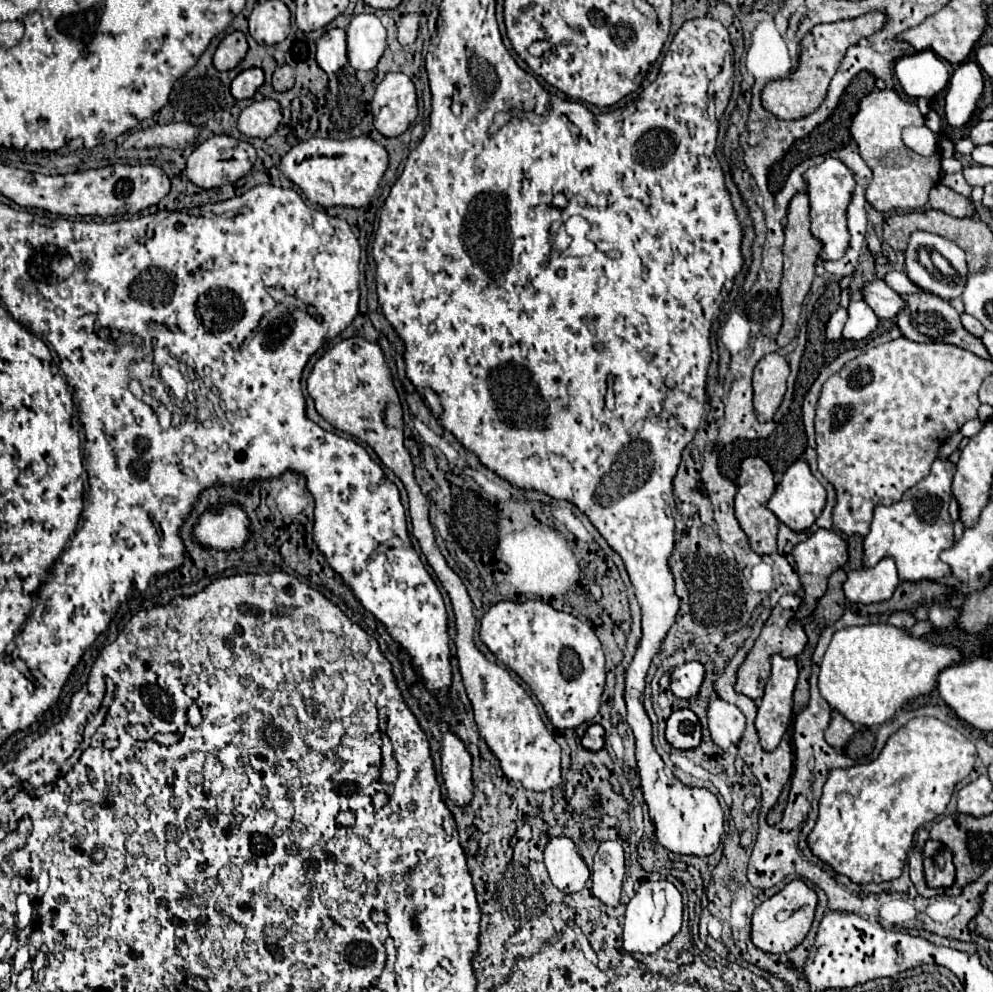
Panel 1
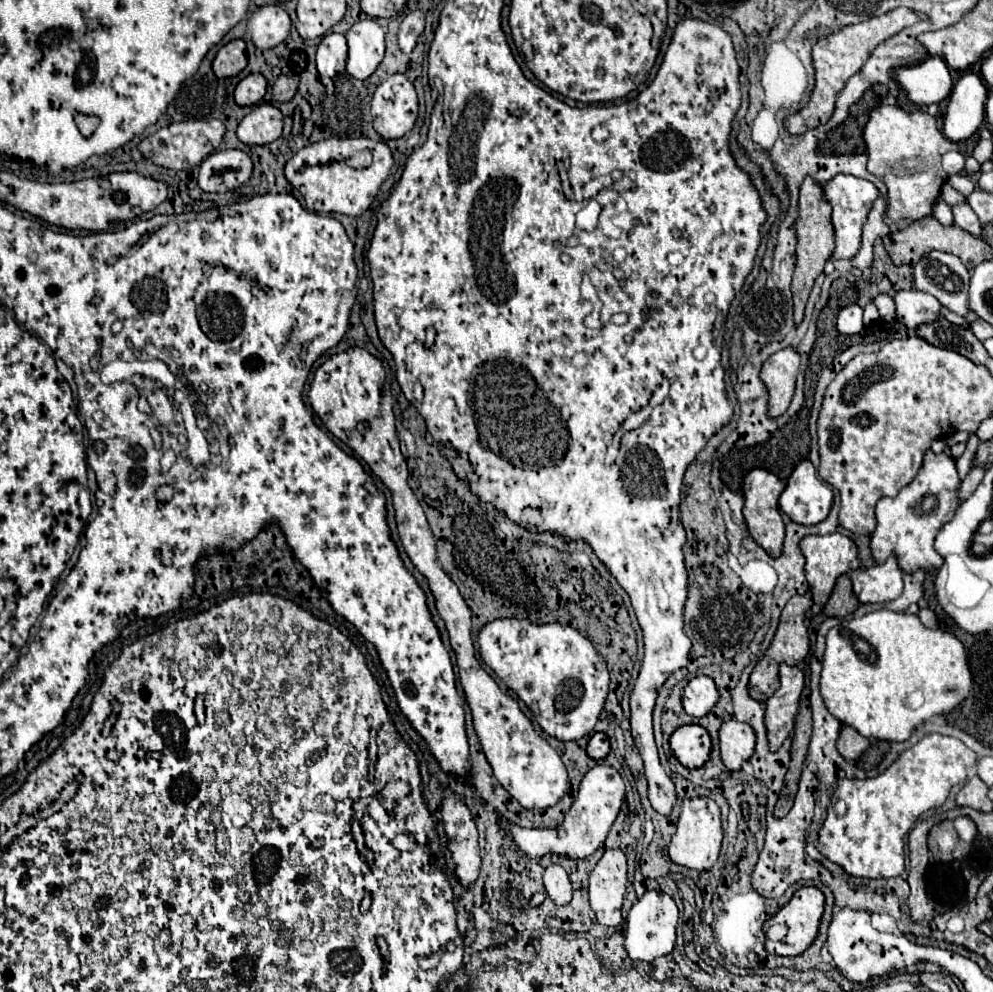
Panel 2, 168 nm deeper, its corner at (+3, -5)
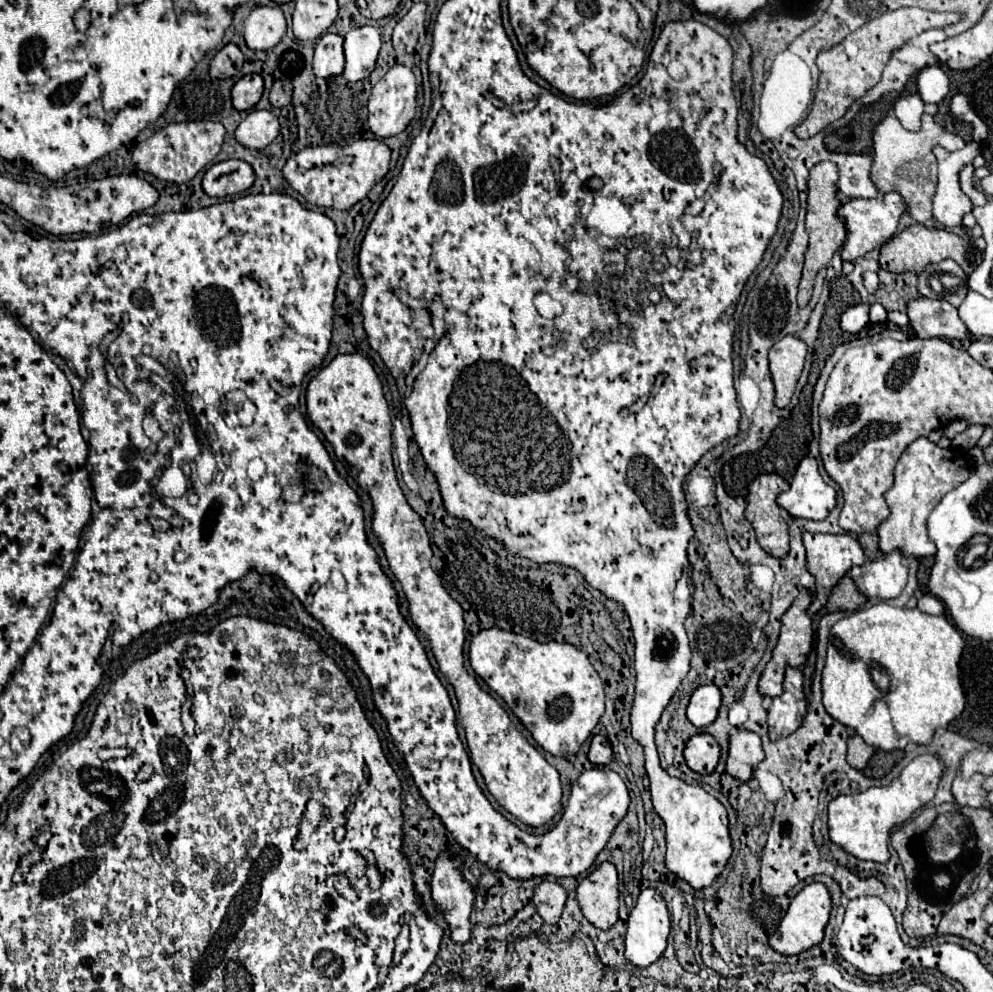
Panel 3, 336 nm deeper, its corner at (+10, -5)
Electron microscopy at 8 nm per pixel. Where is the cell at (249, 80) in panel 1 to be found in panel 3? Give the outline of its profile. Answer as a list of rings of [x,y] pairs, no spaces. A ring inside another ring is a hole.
[[[244,75],[232,87],[232,105],[238,111],[252,109],[264,91],[264,81],[260,75]]]

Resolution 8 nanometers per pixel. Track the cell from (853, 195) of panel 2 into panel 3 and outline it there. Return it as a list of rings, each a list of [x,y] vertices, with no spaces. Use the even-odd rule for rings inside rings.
[[[890,191],[886,195],[878,195],[874,199],[856,197],[856,199],[848,199],[848,201],[840,203],[838,217],[842,219],[844,229],[846,229],[846,241],[844,241],[842,249],[840,249],[840,257],[844,261],[854,261],[856,257],[862,257],[868,251],[884,245],[894,235],[894,231],[898,227],[898,219],[900,219],[900,215],[904,211],[906,211],[904,201],[894,191]]]

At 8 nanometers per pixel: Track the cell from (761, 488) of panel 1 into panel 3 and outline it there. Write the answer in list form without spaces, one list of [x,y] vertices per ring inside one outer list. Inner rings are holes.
[[[766,473],[756,477],[750,487],[748,487],[748,497],[746,497],[746,519],[750,521],[750,525],[756,531],[756,539],[760,543],[760,547],[770,553],[772,557],[784,557],[788,553],[788,523],[790,523],[790,515],[776,505],[776,497],[788,489],[788,483],[774,475],[774,473]]]

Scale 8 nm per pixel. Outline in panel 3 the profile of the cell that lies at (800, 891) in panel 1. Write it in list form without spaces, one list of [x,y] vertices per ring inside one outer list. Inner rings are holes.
[[[810,883],[806,885],[790,903],[784,919],[780,921],[776,933],[770,937],[770,947],[782,955],[798,955],[814,945],[818,945],[824,937],[824,927],[830,917],[830,893],[822,883]]]

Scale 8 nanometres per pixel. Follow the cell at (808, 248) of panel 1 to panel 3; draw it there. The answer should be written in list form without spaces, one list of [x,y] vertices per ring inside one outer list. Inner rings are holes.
[[[822,161],[816,163],[810,171],[808,177],[808,207],[806,207],[806,233],[808,233],[808,249],[804,255],[804,269],[802,269],[802,279],[798,285],[798,307],[806,307],[812,295],[812,283],[816,273],[826,267],[832,259],[832,255],[842,247],[844,239],[846,239],[846,231],[844,225],[840,223],[840,219],[836,219],[836,211],[840,207],[840,201],[836,197],[836,179],[838,179],[838,171],[836,165]]]

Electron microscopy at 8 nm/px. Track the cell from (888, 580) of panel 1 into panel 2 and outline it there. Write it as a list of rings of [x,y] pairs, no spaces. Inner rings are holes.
[[[895,555],[881,565],[851,571],[851,581],[861,603],[885,603],[903,593],[903,571],[899,569]]]

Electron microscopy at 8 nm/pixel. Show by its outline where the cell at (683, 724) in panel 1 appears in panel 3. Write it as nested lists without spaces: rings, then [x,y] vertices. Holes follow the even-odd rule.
[[[698,733],[698,735],[690,737],[684,747],[686,765],[700,775],[712,773],[718,763],[718,757],[720,757],[720,747],[718,747],[716,739],[708,733]]]

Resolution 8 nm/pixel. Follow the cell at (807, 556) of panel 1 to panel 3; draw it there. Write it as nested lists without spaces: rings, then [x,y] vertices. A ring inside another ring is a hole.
[[[804,533],[802,541],[804,541],[804,547],[806,547],[806,569],[816,579],[814,599],[812,599],[810,607],[808,607],[808,613],[814,615],[826,605],[830,589],[850,571],[850,567],[864,563],[864,551],[860,549],[858,541],[854,537],[850,537],[850,535],[846,535],[846,533],[844,535],[822,535],[822,533],[812,535],[812,533]]]

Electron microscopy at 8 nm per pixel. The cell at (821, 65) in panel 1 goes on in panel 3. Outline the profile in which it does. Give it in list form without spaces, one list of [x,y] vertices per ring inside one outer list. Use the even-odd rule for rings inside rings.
[[[900,7],[896,11],[888,11],[868,23],[864,23],[860,29],[846,35],[846,39],[826,51],[818,53],[816,65],[820,69],[820,79],[816,87],[816,97],[812,101],[812,109],[808,117],[794,127],[794,133],[800,139],[808,139],[828,127],[832,121],[840,119],[846,109],[852,105],[852,99],[858,99],[868,91],[868,87],[876,85],[882,73],[882,67],[888,63],[894,49],[898,49],[904,41],[912,39],[914,35],[934,29],[934,27],[946,27],[950,23],[956,23],[960,15],[954,13],[936,13],[926,11],[918,7]]]

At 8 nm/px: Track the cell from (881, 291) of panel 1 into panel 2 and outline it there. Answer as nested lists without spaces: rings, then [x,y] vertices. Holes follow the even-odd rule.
[[[909,289],[909,291],[899,291],[893,299],[897,305],[897,319],[905,323],[907,329],[911,331],[943,319],[941,313],[943,305],[929,293]]]

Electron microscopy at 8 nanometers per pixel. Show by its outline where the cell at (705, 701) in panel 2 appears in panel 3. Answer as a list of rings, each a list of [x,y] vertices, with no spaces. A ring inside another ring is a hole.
[[[712,683],[708,685],[700,685],[692,697],[690,697],[690,703],[688,703],[688,709],[686,709],[686,715],[688,715],[688,721],[702,729],[706,725],[710,725],[716,715],[718,715],[718,709],[720,709],[720,689]]]

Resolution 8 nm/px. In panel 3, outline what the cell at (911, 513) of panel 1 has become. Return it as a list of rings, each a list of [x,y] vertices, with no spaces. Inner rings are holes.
[[[926,437],[916,439],[900,457],[896,465],[896,481],[892,489],[886,491],[884,499],[890,507],[890,515],[878,525],[878,547],[882,553],[890,553],[898,549],[904,557],[932,557],[936,553],[934,543],[926,533],[926,519],[932,513],[932,507],[940,503],[940,499],[952,491],[952,487],[960,487],[964,479],[972,473],[972,465],[968,457],[960,451],[940,449],[936,443],[930,443]]]

